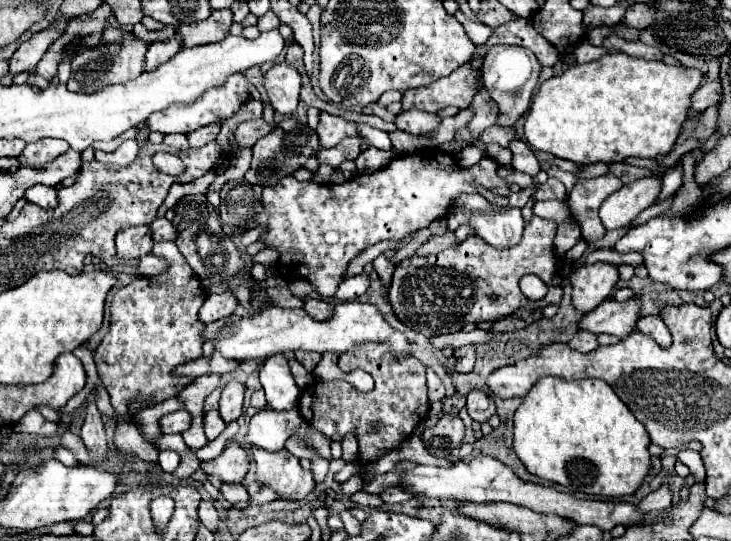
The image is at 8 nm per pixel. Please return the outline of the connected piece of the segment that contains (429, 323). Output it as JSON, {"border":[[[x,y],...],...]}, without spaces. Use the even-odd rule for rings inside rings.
{"border":[[[532,216],[532,220],[524,226],[520,244],[514,244],[512,248],[492,248],[490,244],[484,244],[480,236],[472,234],[440,254],[410,256],[402,260],[394,270],[388,290],[396,316],[416,332],[440,336],[458,332],[468,322],[496,322],[514,314],[518,308],[538,310],[548,304],[559,304],[563,290],[560,286],[552,285],[552,278],[560,270],[554,252],[556,228],[556,222]],[[524,274],[536,274],[548,286],[548,293],[542,300],[530,300],[522,294],[518,282]],[[492,294],[498,296],[496,302],[490,300]]]}

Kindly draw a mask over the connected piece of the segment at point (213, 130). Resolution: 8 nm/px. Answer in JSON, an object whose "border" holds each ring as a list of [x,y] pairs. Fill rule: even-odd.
{"border":[[[208,124],[208,126],[188,134],[188,142],[190,142],[192,148],[200,148],[200,146],[206,146],[208,142],[216,140],[218,132],[220,132],[220,124]]]}

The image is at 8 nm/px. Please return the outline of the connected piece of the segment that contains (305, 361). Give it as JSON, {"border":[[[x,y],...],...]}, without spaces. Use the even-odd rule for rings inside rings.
{"border":[[[296,352],[294,356],[296,356],[296,360],[298,360],[308,372],[314,372],[316,364],[318,364],[320,358],[322,358],[318,352]]]}

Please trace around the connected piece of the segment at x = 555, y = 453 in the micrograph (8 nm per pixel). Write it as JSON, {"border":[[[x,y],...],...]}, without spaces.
{"border":[[[544,376],[522,398],[514,414],[514,452],[530,474],[592,496],[634,494],[650,468],[650,436],[614,390],[598,378],[564,380]]]}

